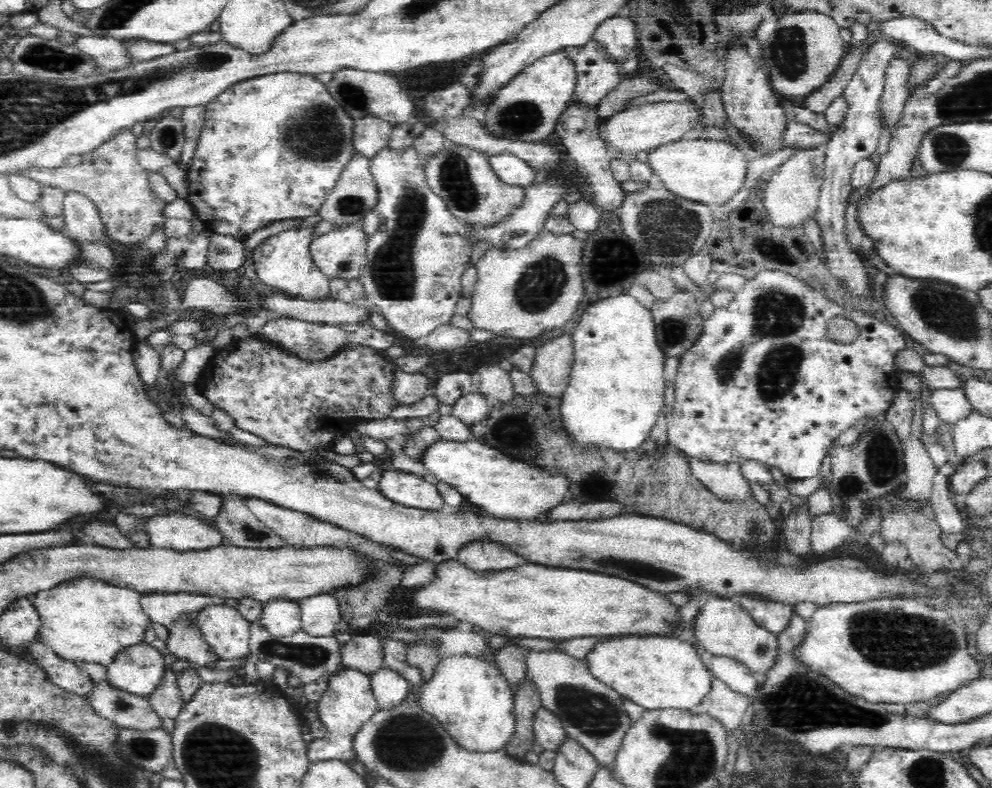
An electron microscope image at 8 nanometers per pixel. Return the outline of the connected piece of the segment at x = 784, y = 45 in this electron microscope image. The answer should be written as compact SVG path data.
M792 11L778 17L768 42L764 70L770 78L770 86L778 95L786 94L800 101L832 76L847 49L836 22L814 11Z

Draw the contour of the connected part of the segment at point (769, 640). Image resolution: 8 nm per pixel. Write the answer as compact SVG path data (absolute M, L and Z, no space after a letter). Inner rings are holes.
M718 597L704 599L704 606L696 616L694 633L702 646L713 655L736 659L745 664L755 675L770 670L779 654L778 636L758 626L743 603L736 599L722 600Z

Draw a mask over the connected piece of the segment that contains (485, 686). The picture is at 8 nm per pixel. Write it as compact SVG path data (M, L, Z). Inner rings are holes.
M468 654L443 657L431 679L421 688L421 705L437 716L452 738L468 750L498 750L505 747L516 732L513 686L492 660Z

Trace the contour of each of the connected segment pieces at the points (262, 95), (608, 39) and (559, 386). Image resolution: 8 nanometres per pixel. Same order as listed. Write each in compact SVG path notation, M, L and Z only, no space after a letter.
M271 74L228 87L205 107L206 122L187 168L188 204L210 232L244 242L252 232L274 222L306 218L319 212L355 155L353 119L313 75Z
M616 16L608 18L596 27L593 38L607 48L612 56L618 61L631 56L637 49L636 45L636 23L628 16Z
M571 332L549 340L537 349L536 364L530 376L542 393L563 395L571 380L574 350Z

